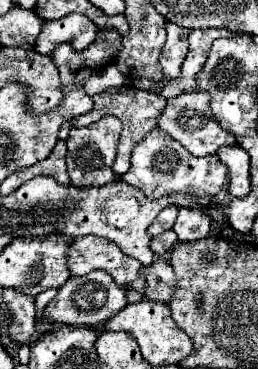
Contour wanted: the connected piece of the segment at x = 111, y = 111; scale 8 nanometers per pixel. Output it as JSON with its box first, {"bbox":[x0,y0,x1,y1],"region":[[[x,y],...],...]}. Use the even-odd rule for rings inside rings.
{"bbox":[72,85,166,177],"region":[[[132,85],[110,87],[110,89],[102,91],[102,93],[98,93],[98,95],[94,95],[92,99],[94,99],[94,109],[92,109],[92,113],[86,113],[86,115],[78,117],[72,125],[74,125],[74,127],[88,125],[88,123],[98,121],[98,119],[104,117],[104,115],[114,115],[114,117],[118,117],[118,119],[122,121],[122,125],[124,125],[124,129],[122,129],[122,151],[120,151],[120,157],[116,157],[114,167],[112,167],[112,171],[120,177],[120,175],[124,175],[124,173],[128,171],[128,167],[130,167],[130,153],[132,153],[134,145],[140,141],[140,137],[144,137],[144,133],[148,133],[148,131],[152,131],[152,129],[156,127],[156,123],[158,123],[162,111],[164,111],[166,99],[164,99],[162,95],[156,95],[156,93],[150,93],[150,91],[140,91],[140,89],[132,87]]]}

